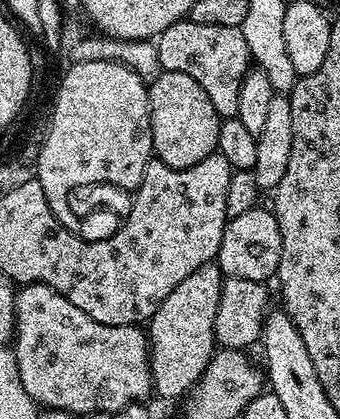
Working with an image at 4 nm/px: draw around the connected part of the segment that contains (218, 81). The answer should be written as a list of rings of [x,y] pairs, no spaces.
[[[185,19],[166,27],[155,42],[161,70],[182,71],[182,75],[190,75],[190,79],[210,95],[210,103],[214,103],[214,111],[218,111],[221,119],[236,116],[238,91],[250,68],[243,28],[214,27]]]

